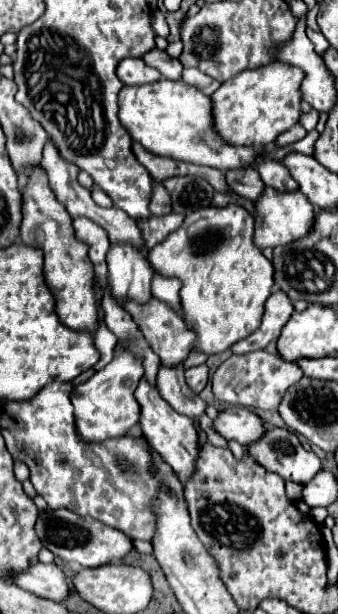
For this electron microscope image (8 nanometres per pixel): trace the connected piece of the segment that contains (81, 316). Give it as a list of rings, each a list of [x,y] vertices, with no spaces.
[[[36,170],[28,180],[28,190],[24,190],[24,204],[22,204],[22,226],[20,238],[24,244],[40,248],[44,252],[44,276],[50,290],[56,296],[56,312],[60,322],[74,330],[96,330],[96,300],[92,292],[94,280],[94,264],[88,262],[88,246],[78,242],[72,228],[72,218],[64,210],[48,186],[46,174]]]

